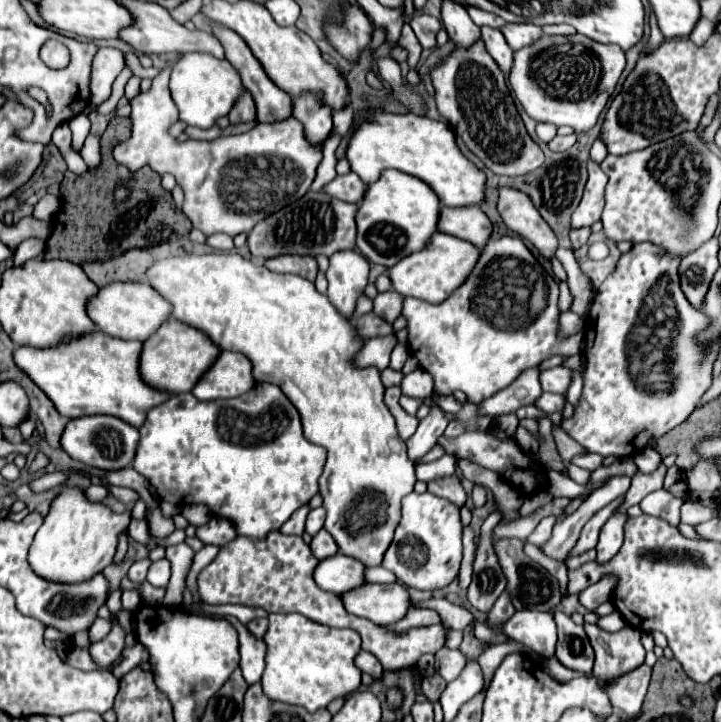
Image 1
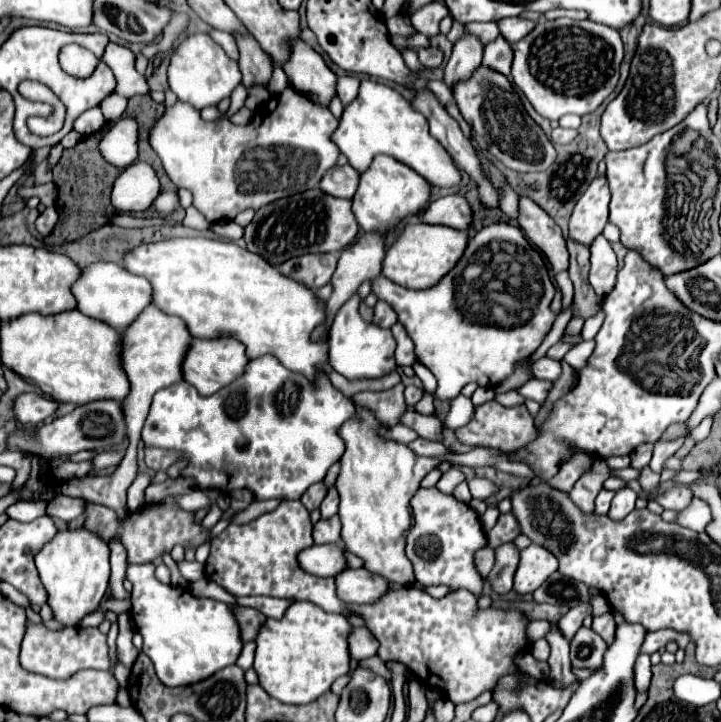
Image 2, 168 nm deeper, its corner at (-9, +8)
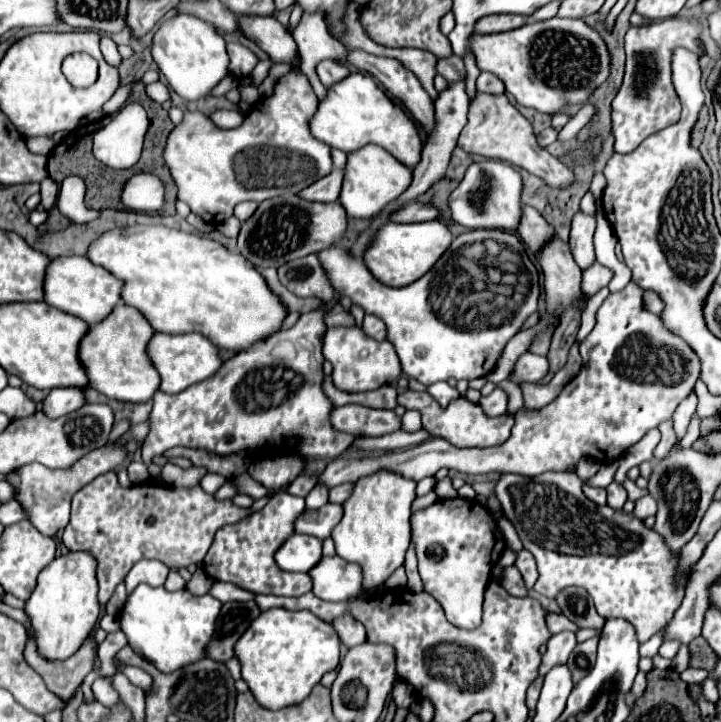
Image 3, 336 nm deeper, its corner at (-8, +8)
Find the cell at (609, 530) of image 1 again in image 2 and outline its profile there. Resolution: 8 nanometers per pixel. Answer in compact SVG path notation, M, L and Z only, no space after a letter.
M629 487L617 491L617 495L613 497L613 503L611 503L611 509L609 509L609 517L619 521L619 519L623 519L623 515L629 515L635 509L635 499L637 499L637 495Z

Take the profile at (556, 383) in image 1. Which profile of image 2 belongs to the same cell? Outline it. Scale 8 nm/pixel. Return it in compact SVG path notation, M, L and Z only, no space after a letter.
M541 357L537 359L533 365L533 375L537 379L543 379L543 381L555 381L559 375L561 375L561 365L559 361L553 361L549 357Z

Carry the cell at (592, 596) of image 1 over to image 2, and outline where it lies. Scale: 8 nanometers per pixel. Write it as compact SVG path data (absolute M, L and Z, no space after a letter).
M579 605L579 607L573 607L569 609L559 621L557 621L557 627L561 629L561 635L565 635L569 641L573 639L575 631L579 631L579 627L583 625L583 617L589 615L589 607L587 605Z

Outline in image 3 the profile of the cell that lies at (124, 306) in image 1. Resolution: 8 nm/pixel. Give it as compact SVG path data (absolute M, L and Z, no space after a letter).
M58 257L46 269L46 303L96 325L106 319L122 301L122 281L100 265L90 263L88 257Z

